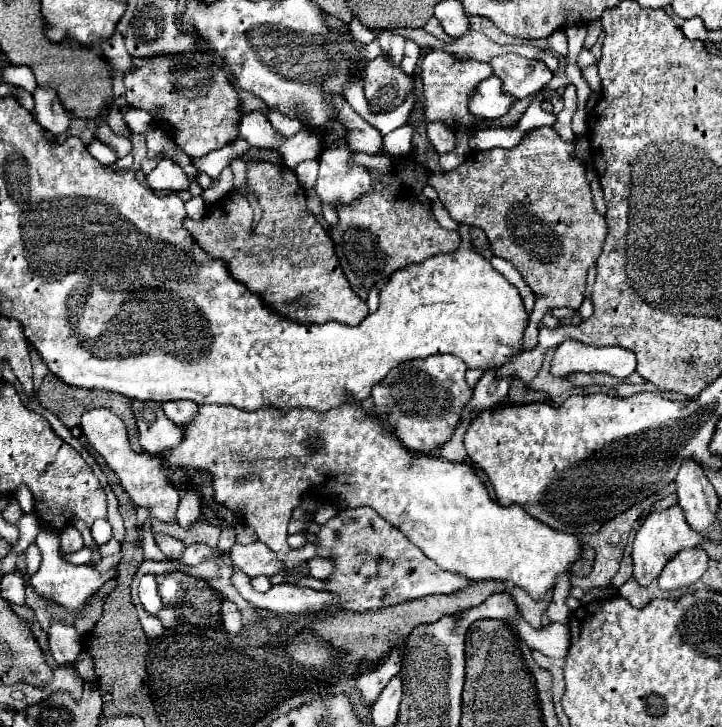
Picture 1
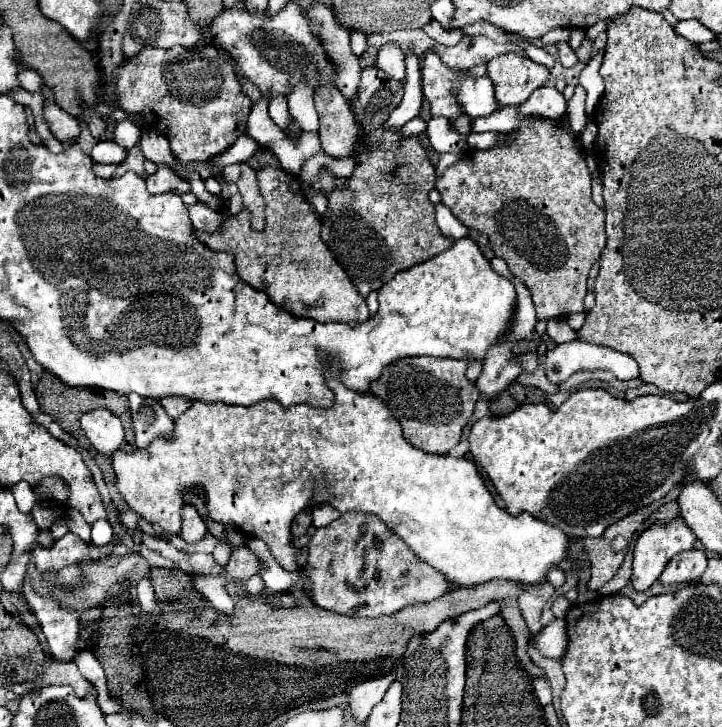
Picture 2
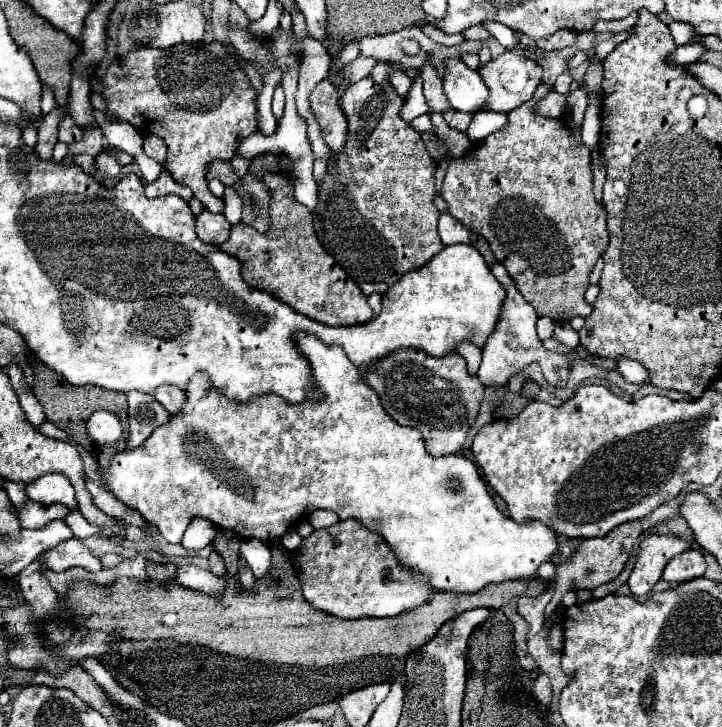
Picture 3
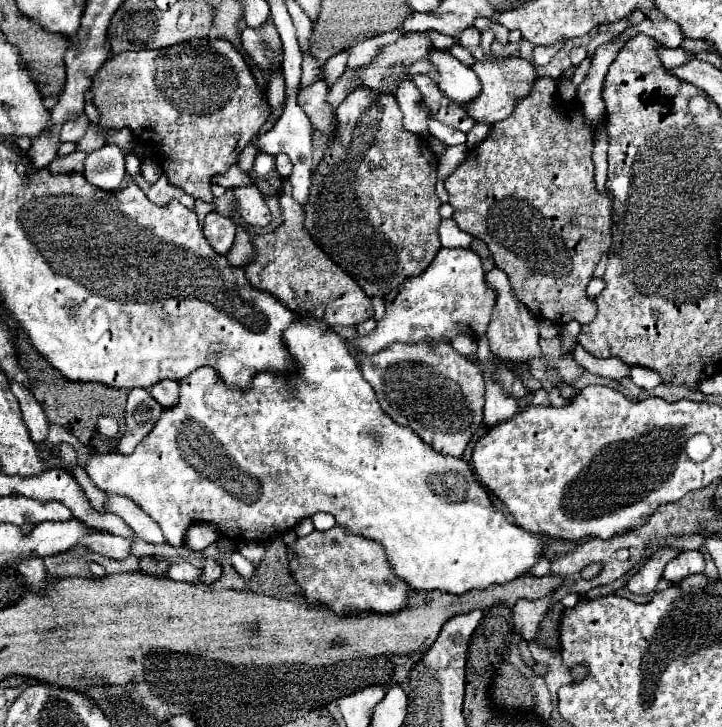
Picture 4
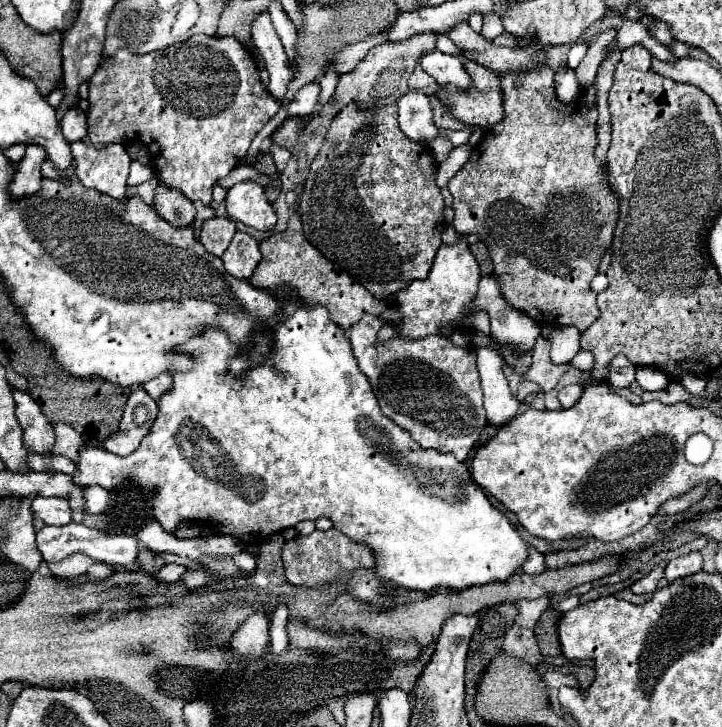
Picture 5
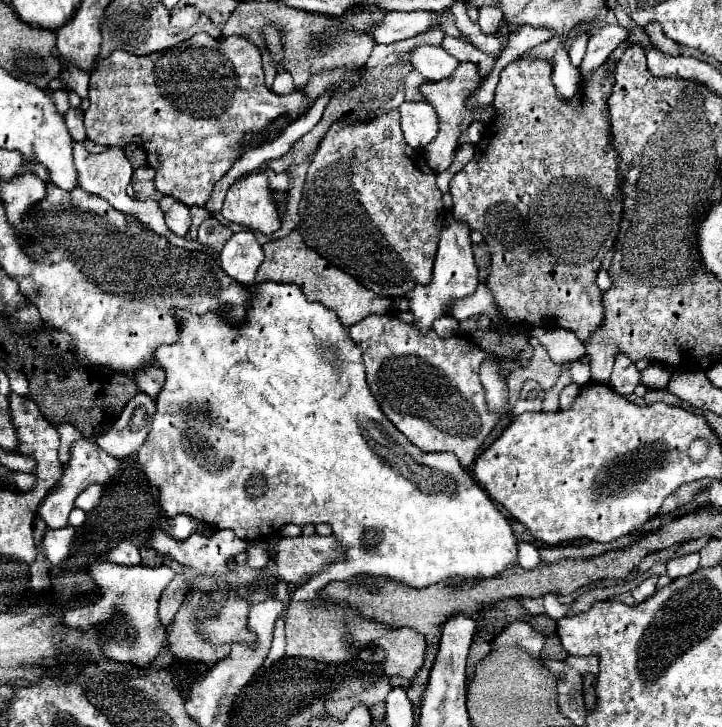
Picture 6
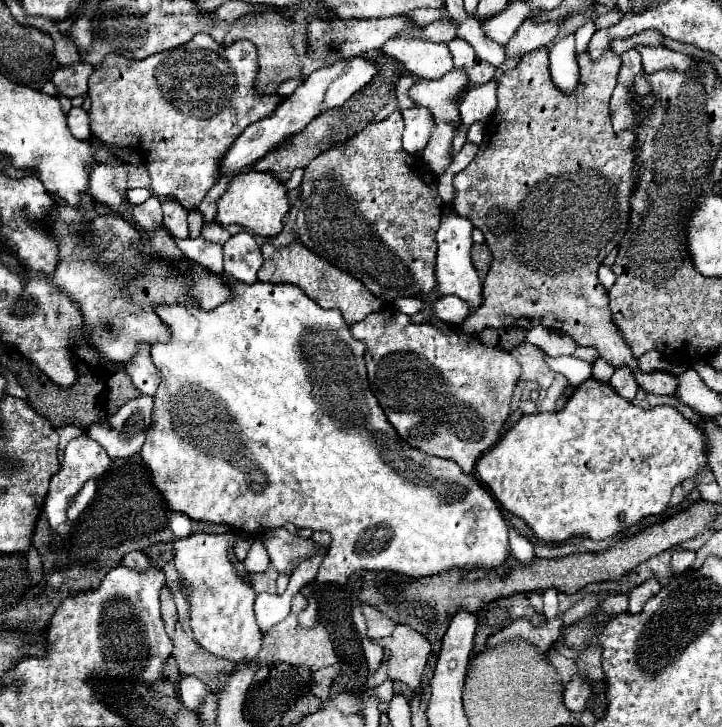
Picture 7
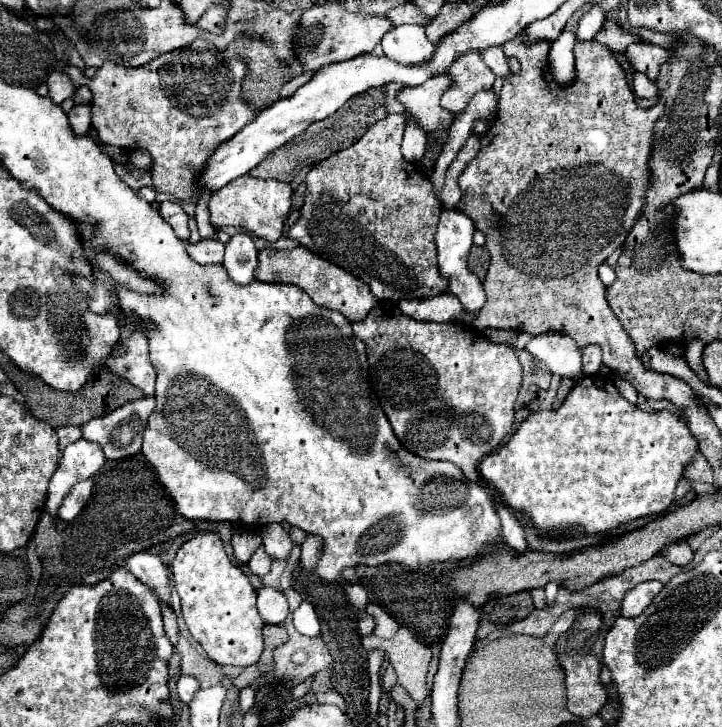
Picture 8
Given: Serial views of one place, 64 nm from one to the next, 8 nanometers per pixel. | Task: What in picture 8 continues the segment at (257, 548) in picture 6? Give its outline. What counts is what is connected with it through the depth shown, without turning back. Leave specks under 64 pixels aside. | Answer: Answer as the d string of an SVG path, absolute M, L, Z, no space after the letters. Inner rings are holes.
M262 546L252 554L252 558L250 558L250 562L248 562L248 568L250 568L250 572L252 574L256 574L256 576L264 576L264 574L268 574L268 570L270 570L270 556L266 554L266 550L262 550Z

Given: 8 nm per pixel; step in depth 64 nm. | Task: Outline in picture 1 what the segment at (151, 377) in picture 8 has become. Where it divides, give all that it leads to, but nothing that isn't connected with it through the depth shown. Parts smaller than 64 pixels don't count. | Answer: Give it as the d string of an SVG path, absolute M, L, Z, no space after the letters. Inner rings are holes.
M178 400L178 402L166 402L162 404L166 416L170 420L174 420L178 426L184 426L190 418L194 418L194 414L198 412L198 404L190 402L190 400Z

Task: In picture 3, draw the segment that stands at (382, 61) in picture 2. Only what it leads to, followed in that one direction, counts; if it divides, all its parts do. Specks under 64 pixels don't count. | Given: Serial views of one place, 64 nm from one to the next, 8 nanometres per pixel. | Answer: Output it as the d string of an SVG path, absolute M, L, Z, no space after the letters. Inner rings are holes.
M394 70L394 74L390 74L390 82L392 82L392 86L396 88L396 92L404 98L406 94L408 94L408 90L410 90L410 76L406 74L406 70Z

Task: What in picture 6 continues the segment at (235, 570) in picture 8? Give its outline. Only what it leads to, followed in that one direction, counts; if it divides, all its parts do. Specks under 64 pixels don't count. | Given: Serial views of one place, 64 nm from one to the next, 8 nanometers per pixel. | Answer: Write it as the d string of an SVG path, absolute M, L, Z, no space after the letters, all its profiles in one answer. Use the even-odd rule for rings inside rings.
M154 530L154 532L148 536L148 546L154 548L158 554L166 554L166 556L174 558L174 560L180 562L180 564L192 566L198 574L206 574L206 576L220 578L220 576L224 576L224 564L226 564L230 558L234 558L238 552L246 552L248 542L236 538L234 532L230 532L230 530L218 530L218 532L212 534L212 536L196 536L196 534L192 534L192 536L186 538L186 540L176 540L176 538L168 536L164 530ZM228 592L228 602L220 608L216 618L204 620L200 632L206 640L216 644L230 644L230 642L248 642L252 644L254 636L246 628L248 618L248 604L236 598L236 592Z

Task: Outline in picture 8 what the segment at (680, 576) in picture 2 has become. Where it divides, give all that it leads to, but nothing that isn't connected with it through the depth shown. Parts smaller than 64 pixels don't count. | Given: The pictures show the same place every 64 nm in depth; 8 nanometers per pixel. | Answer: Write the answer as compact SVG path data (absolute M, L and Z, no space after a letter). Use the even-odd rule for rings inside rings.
M682 540L682 542L676 542L676 544L670 544L670 546L666 546L666 556L668 556L668 560L670 562L674 562L676 566L686 566L686 564L690 564L692 562L692 556L694 556L694 552L692 552L692 548L688 548L688 544Z

